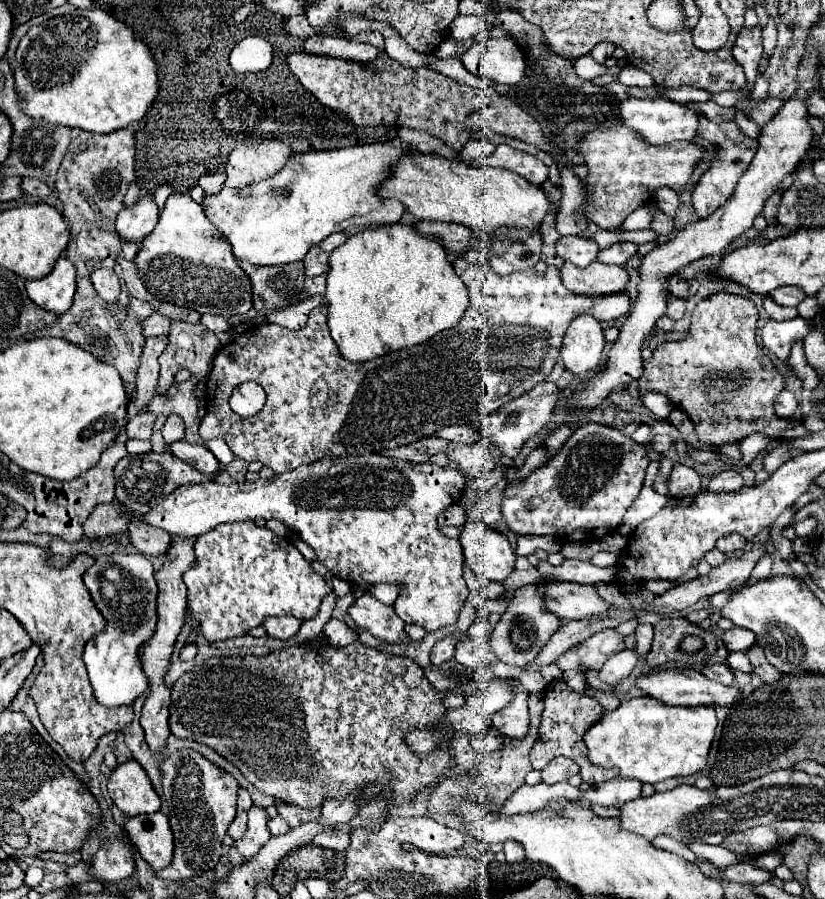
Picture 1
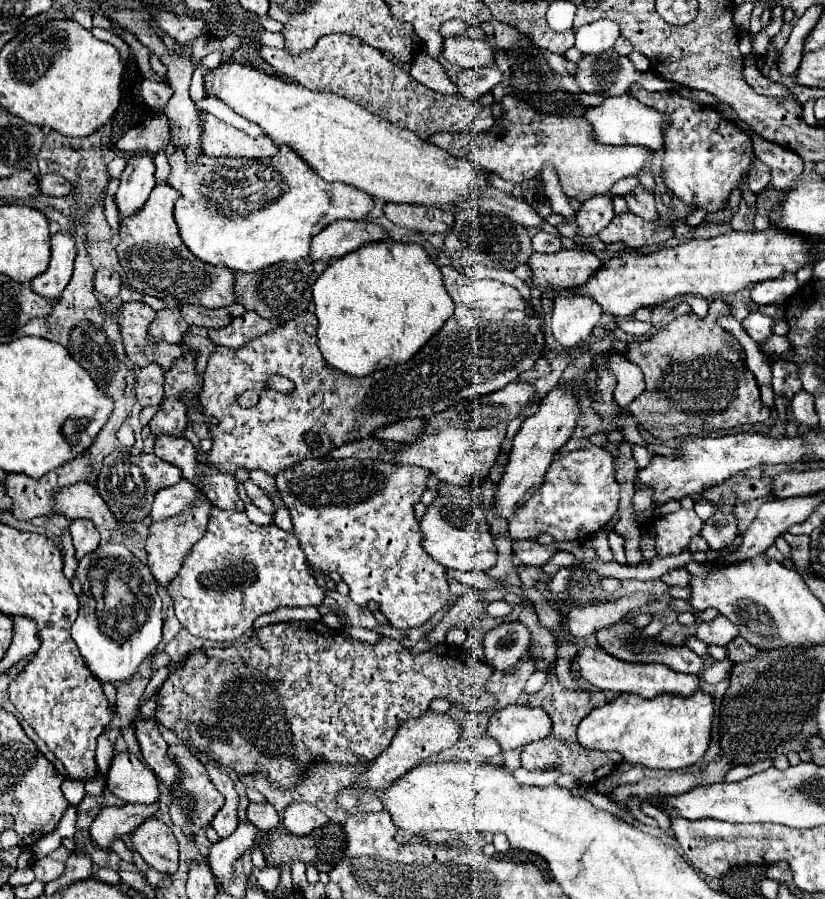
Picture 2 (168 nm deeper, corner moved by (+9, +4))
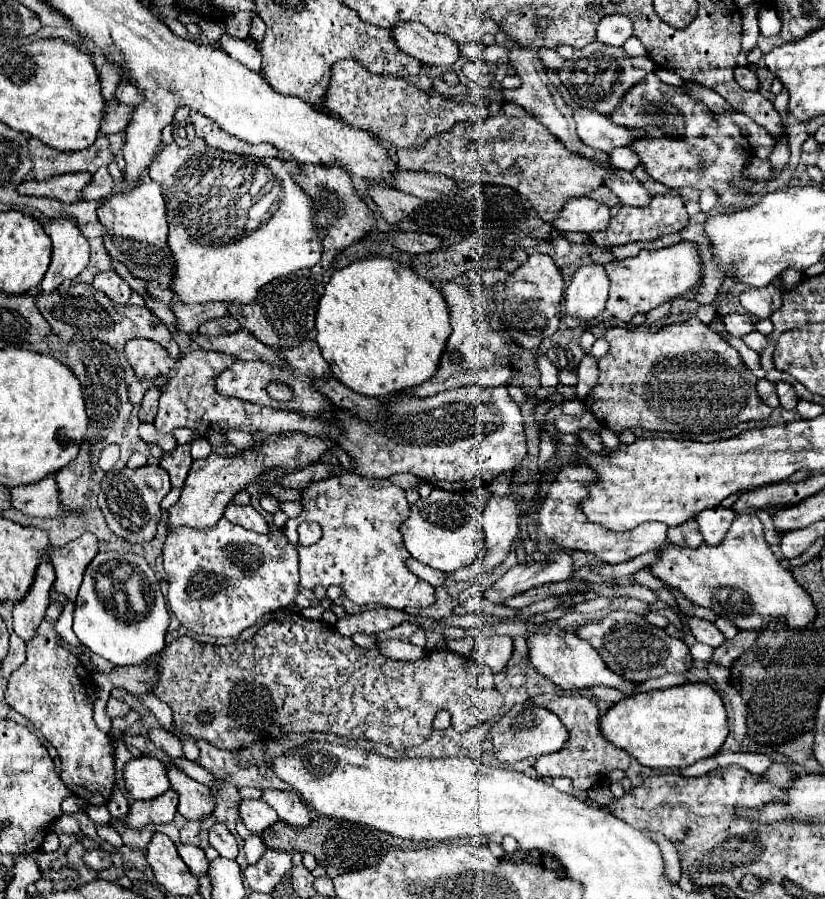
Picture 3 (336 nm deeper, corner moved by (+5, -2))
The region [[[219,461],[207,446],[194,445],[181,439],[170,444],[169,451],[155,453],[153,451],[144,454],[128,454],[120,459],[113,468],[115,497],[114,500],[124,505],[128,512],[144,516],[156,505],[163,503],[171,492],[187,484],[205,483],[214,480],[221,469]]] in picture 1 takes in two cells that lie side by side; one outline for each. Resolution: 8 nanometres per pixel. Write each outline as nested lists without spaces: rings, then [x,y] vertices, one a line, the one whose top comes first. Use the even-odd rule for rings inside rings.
[[[181,439],[170,444],[169,451],[175,458],[185,461],[187,465],[207,475],[210,480],[214,480],[217,472],[222,468],[215,455],[204,445],[194,445]]]
[[[153,451],[144,454],[128,454],[120,459],[113,468],[115,497],[114,500],[124,505],[128,512],[144,516],[156,505],[163,503],[171,492],[187,484],[205,483],[210,480],[207,475],[187,465],[185,461],[175,458],[170,451],[155,453]]]

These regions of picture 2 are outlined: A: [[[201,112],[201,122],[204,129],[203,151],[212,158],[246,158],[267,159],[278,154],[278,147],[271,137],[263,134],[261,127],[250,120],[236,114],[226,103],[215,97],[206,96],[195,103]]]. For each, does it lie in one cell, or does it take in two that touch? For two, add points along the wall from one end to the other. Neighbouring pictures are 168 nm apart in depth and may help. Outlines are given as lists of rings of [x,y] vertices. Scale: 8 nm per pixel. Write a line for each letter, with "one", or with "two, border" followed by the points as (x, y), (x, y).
A: two, border (201, 112), (213, 114), (243, 130), (250, 136), (262, 135)

